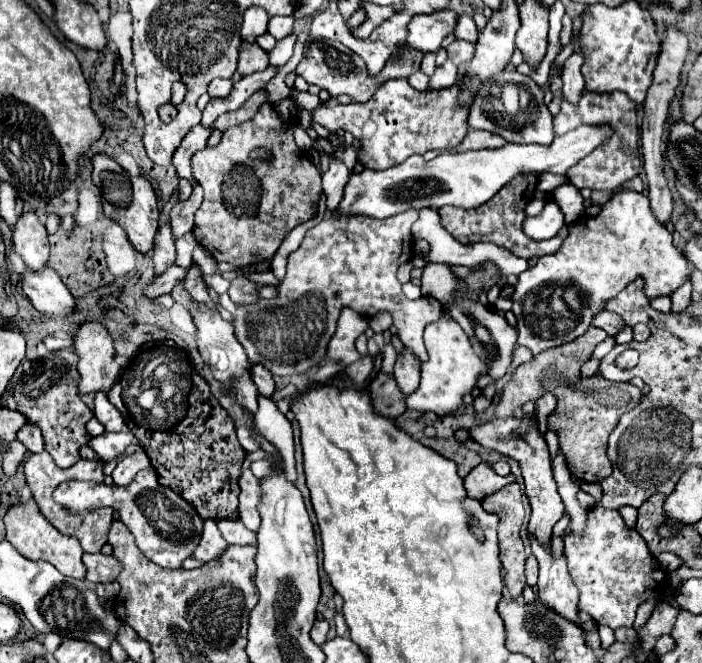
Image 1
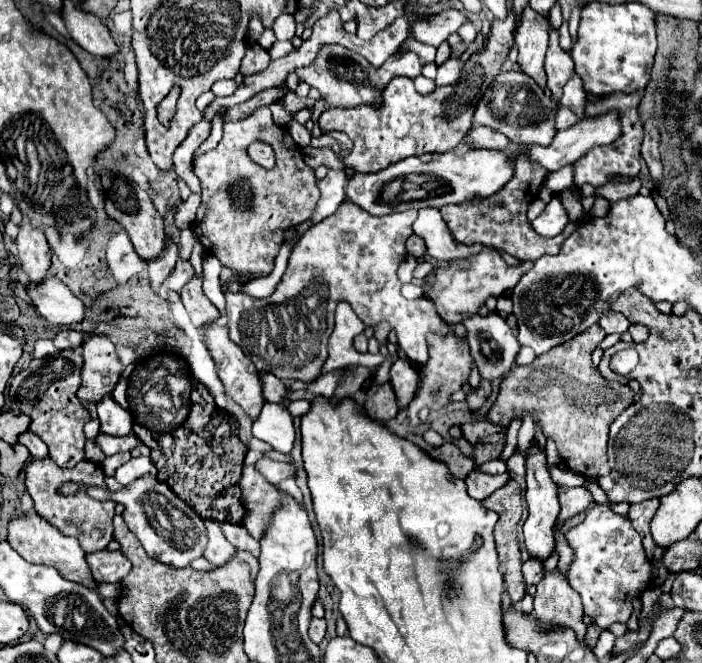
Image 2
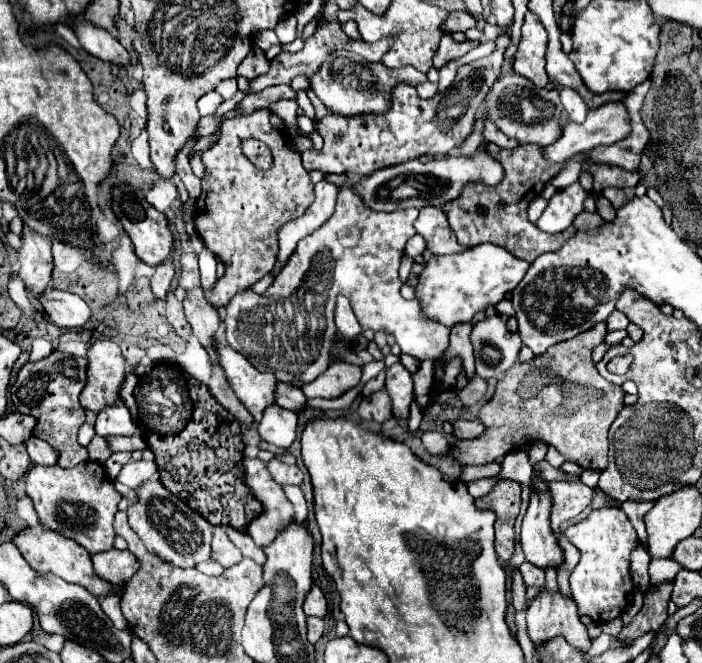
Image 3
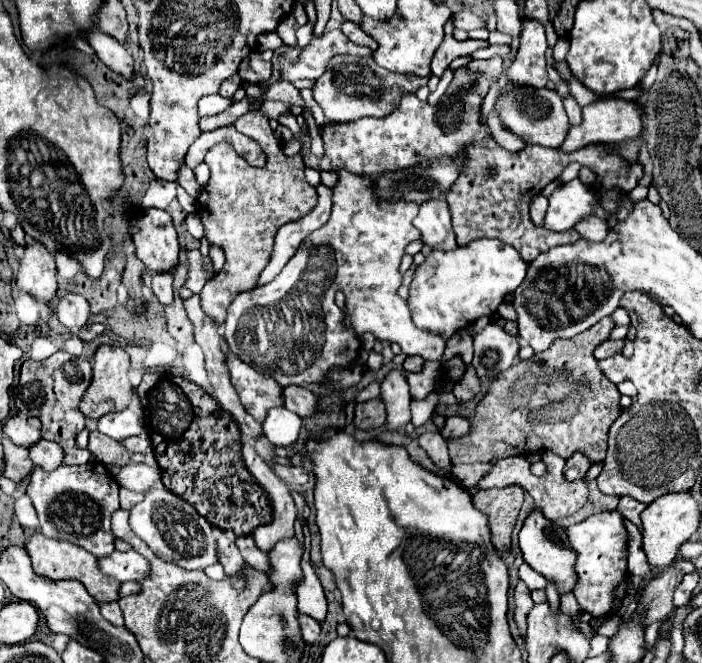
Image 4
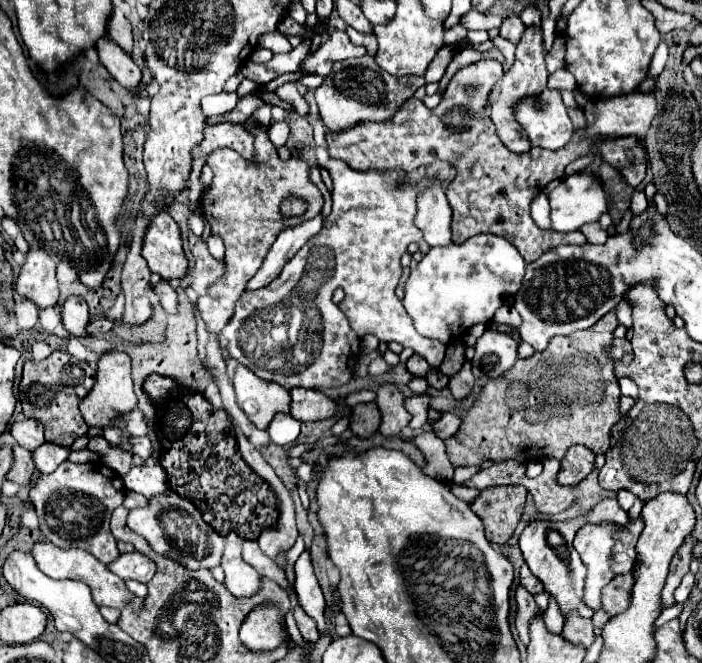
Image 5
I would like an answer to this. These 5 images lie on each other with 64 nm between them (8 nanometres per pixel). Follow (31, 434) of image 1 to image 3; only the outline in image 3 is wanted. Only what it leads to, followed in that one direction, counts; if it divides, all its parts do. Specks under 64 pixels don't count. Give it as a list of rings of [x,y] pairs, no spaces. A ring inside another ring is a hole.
[[[30,436],[28,442],[24,442],[26,448],[28,448],[28,454],[30,454],[30,460],[34,464],[42,464],[42,466],[50,466],[50,464],[56,464],[56,450],[50,448],[50,444],[42,442],[40,438],[36,436]]]

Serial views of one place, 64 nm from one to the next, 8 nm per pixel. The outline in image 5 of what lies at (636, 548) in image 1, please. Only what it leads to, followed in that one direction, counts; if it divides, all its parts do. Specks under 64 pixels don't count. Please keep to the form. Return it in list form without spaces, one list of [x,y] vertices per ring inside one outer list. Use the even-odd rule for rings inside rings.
[[[616,522],[584,524],[574,538],[574,550],[588,568],[584,580],[584,604],[594,612],[602,610],[602,588],[616,576],[612,572],[612,548],[616,544],[618,528]]]

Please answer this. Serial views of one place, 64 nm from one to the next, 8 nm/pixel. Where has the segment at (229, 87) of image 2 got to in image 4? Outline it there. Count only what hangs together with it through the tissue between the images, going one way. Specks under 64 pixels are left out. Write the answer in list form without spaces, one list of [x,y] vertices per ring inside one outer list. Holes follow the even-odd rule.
[[[238,74],[224,80],[219,88],[219,94],[226,98],[232,98],[240,87],[242,79]]]

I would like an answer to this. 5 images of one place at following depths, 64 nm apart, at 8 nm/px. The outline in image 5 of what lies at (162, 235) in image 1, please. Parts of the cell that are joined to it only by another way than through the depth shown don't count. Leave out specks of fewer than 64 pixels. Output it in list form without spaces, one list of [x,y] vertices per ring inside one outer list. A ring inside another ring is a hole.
[[[158,280],[154,286],[152,286],[154,294],[160,298],[160,304],[166,312],[176,312],[176,306],[178,306],[178,298],[176,298],[176,292],[172,288],[170,282],[166,280]]]

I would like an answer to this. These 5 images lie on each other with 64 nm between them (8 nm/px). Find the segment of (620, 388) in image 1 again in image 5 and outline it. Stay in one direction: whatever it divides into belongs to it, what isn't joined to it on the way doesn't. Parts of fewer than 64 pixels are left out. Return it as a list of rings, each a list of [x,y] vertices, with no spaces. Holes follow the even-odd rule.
[[[608,312],[602,320],[598,320],[592,328],[574,332],[572,336],[558,336],[552,338],[548,348],[544,352],[536,352],[534,356],[526,360],[518,360],[504,376],[498,376],[496,380],[490,380],[480,396],[476,398],[474,406],[468,410],[466,418],[462,420],[462,426],[458,434],[446,440],[446,452],[454,466],[474,466],[482,462],[502,462],[502,460],[542,460],[548,456],[564,458],[564,452],[572,444],[584,444],[592,448],[594,454],[604,454],[610,446],[610,428],[620,420],[618,400],[620,400],[620,388],[618,380],[612,374],[612,360],[604,354],[604,346],[610,344],[612,332],[618,326],[616,312]],[[596,384],[600,384],[602,394],[596,402]]]

